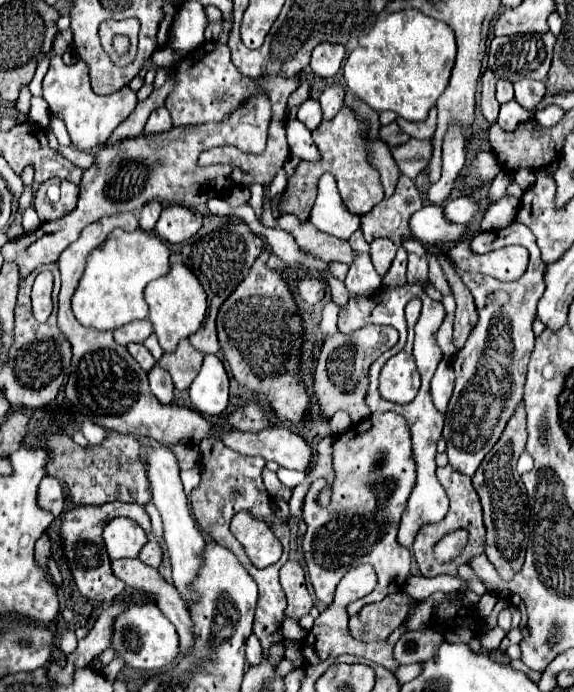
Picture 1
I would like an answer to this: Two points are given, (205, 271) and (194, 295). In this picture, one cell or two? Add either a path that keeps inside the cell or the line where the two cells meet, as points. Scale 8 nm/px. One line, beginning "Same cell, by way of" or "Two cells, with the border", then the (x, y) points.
Two cells, with the border (182, 263), (200, 280), (207, 295), (207, 313), (204, 322), (201, 324), (200, 329), (193, 335), (190, 335), (189, 338)

